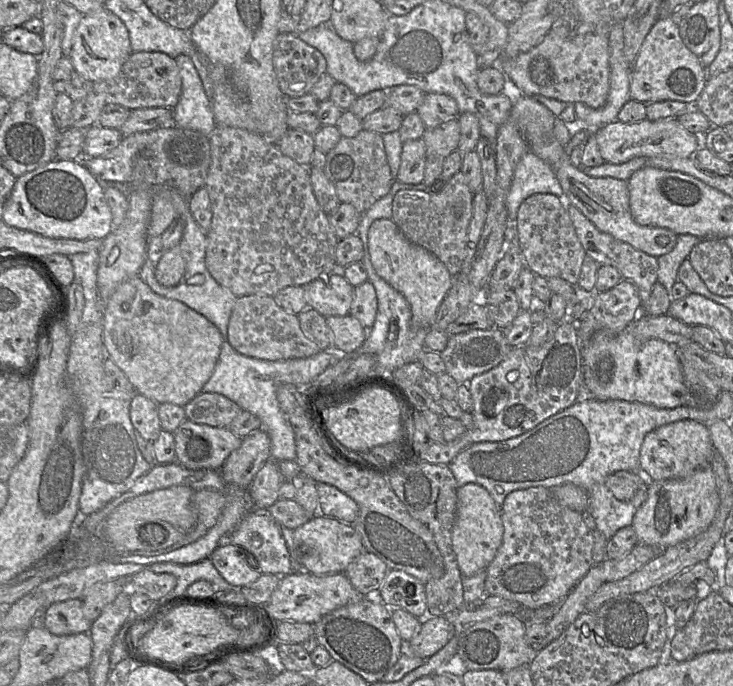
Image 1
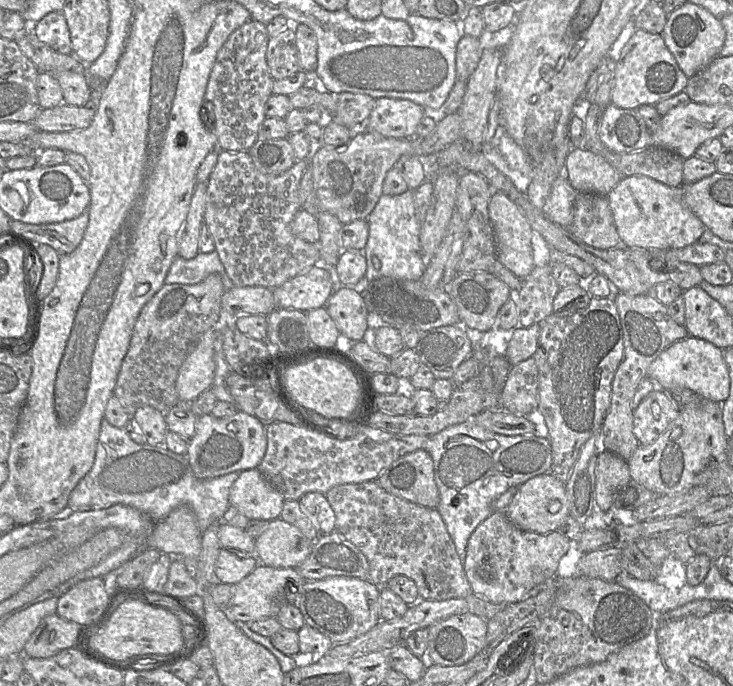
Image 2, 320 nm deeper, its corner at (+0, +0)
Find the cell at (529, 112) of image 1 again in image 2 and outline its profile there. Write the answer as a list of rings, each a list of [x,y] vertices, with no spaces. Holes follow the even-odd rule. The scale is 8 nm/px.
[[[643,175],[627,176],[609,193],[608,201],[621,245],[626,248],[683,248],[698,242],[706,230],[702,221],[685,204],[681,186],[667,186]]]

